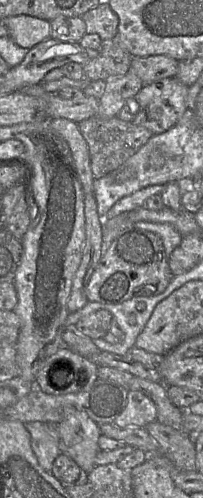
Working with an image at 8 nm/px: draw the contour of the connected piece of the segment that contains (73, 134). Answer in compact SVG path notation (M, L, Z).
M49 118L48 124L67 143L84 194L93 193L94 177L91 170L89 150L78 124L64 118Z

